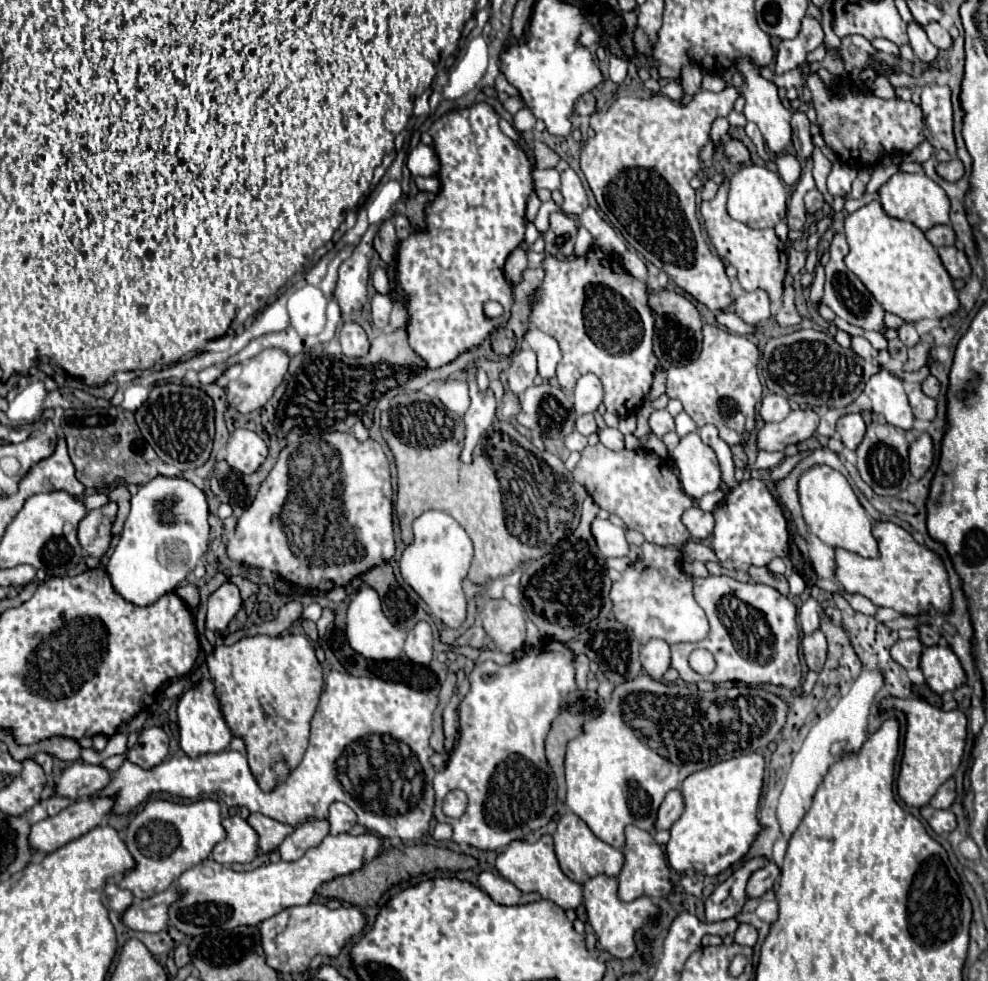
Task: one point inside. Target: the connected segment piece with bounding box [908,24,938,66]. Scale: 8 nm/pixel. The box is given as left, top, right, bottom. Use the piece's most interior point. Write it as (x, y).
(923, 48)

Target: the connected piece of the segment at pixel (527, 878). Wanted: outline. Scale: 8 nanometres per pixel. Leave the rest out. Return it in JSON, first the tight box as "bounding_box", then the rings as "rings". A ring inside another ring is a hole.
{"bounding_box":[496,834,582,910],"rings":[[[544,834],[534,844],[530,844],[526,840],[510,842],[506,846],[506,850],[498,854],[496,870],[498,870],[498,874],[502,878],[512,882],[518,890],[522,890],[522,892],[538,892],[542,898],[556,902],[564,910],[568,910],[568,908],[574,910],[582,902],[582,888],[580,888],[580,884],[572,882],[558,866],[550,834]]]}

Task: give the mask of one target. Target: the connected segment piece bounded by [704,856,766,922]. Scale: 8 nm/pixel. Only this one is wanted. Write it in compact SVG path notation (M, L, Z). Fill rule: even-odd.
M756 856L746 860L738 870L732 872L730 878L726 878L708 898L706 898L706 922L720 922L734 918L744 902L748 900L746 884L752 872L760 870L766 864L766 856Z

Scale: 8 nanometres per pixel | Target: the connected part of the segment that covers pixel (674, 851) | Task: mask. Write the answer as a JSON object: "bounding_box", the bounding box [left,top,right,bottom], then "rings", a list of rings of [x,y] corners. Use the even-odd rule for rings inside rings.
{"bounding_box":[666,752,764,876],"rings":[[[758,752],[742,754],[710,768],[690,774],[682,782],[684,812],[670,828],[666,856],[674,870],[694,870],[716,876],[738,862],[754,842],[760,824],[756,818],[758,800],[764,784],[764,758]]]}

